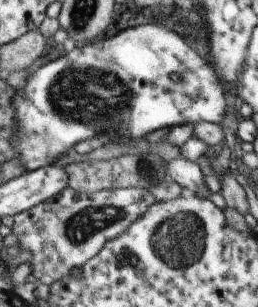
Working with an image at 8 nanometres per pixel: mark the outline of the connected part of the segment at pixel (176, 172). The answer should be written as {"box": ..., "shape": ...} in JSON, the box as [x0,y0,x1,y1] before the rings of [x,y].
{"box":[164,157,210,198],"shape":[[[174,157],[164,159],[166,161],[166,173],[170,178],[189,193],[198,193],[199,198],[208,197],[210,191],[204,183],[204,175],[200,167],[186,158]]]}

